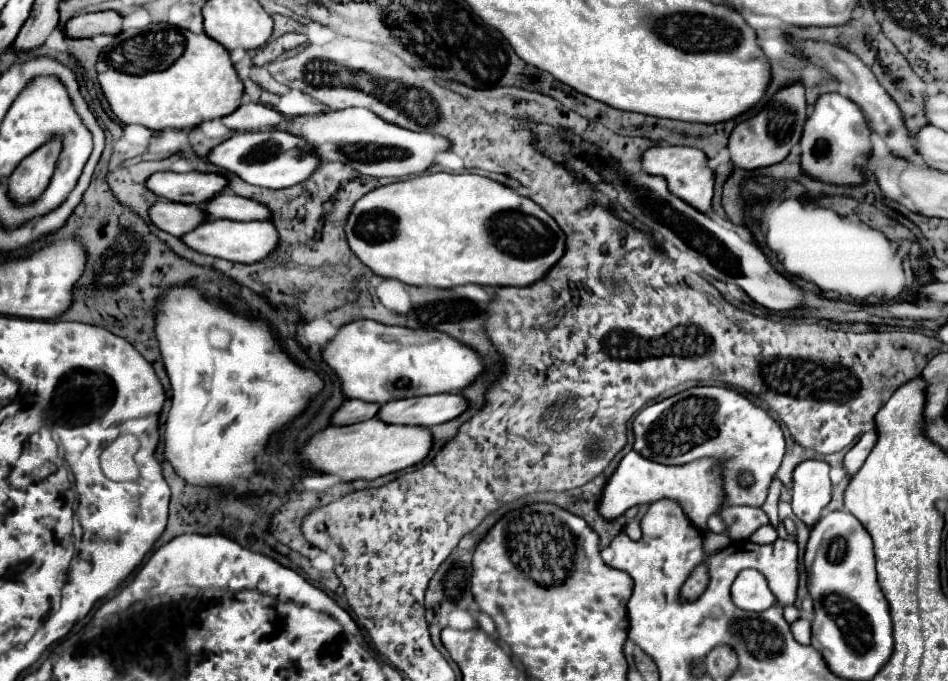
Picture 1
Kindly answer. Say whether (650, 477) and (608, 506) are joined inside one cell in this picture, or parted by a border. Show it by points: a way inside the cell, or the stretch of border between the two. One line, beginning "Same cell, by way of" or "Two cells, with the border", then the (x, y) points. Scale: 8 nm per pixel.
Same cell, by way of (642, 494)

